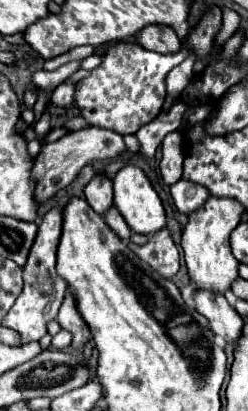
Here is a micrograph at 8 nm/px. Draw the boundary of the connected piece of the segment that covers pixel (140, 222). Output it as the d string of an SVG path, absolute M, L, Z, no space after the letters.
M127 164L113 178L115 206L133 232L155 234L165 228L167 216L159 194L139 166Z

